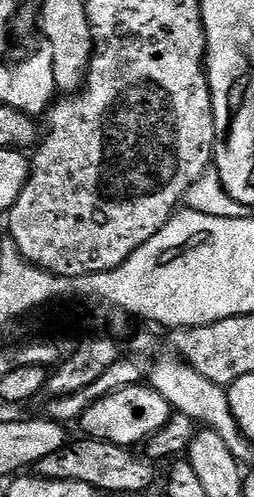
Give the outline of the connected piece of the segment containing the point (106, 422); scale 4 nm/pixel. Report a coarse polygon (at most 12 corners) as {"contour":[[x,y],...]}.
{"contour":[[144,383],[81,412],[82,433],[127,449],[165,428],[171,401]]}

